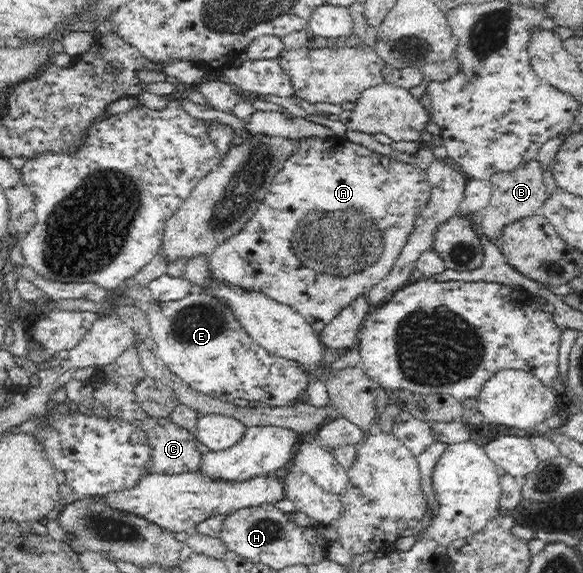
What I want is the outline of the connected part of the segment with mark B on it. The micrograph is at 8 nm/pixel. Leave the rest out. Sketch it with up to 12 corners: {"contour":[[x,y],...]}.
{"contour":[[538,159],[490,174],[480,225],[502,226],[538,214],[553,194]]}

